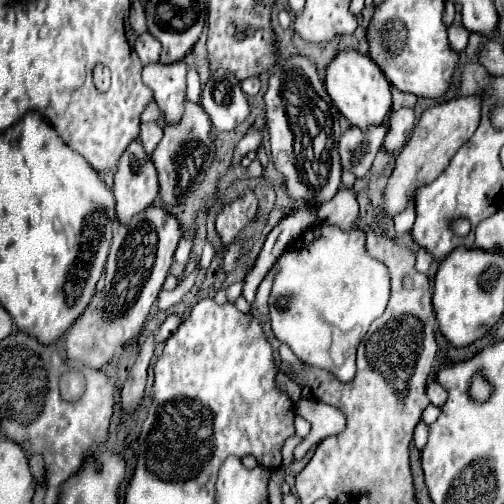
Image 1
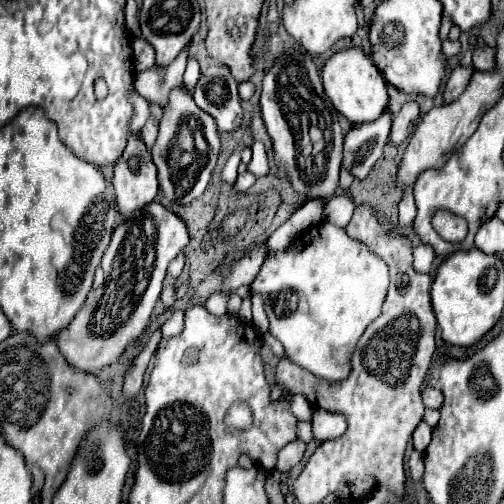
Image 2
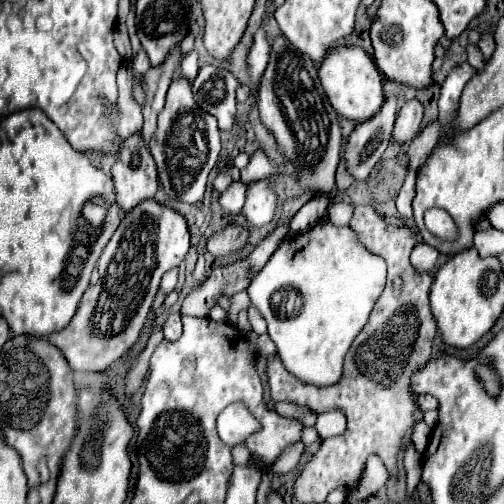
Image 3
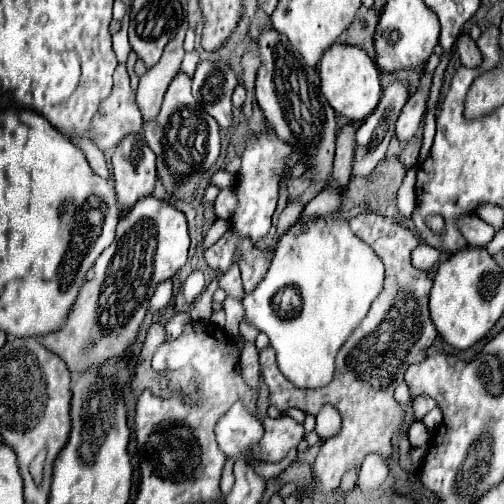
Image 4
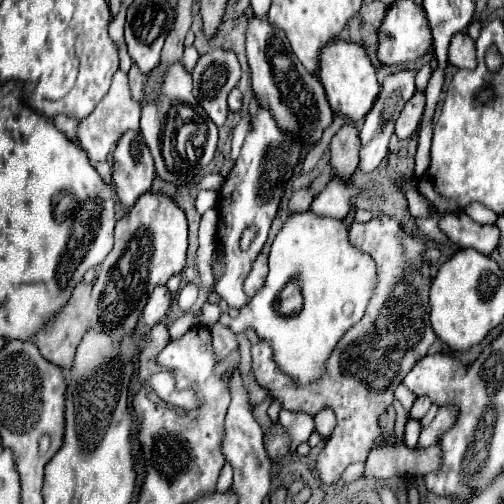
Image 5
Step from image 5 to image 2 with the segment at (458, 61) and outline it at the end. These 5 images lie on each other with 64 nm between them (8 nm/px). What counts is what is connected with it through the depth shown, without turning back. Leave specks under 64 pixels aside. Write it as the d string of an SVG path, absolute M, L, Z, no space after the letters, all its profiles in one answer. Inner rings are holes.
M482 44L482 46L476 46L476 52L474 52L474 68L476 70L492 70L495 68L495 47L486 46L486 44Z

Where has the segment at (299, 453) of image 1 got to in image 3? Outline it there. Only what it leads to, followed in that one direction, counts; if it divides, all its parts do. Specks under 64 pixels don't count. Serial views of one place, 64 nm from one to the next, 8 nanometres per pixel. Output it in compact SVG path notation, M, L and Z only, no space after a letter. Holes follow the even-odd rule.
M326 410L322 414L318 414L318 420L316 420L316 430L320 434L322 440L326 438L332 438L332 436L338 436L344 432L344 414L340 410Z

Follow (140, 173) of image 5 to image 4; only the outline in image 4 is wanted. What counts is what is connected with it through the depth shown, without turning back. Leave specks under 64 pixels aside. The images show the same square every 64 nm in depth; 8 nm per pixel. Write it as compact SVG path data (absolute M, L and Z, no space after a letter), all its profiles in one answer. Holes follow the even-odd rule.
M128 134L112 154L112 174L120 208L128 210L138 198L152 194L156 182L156 156L142 134Z

